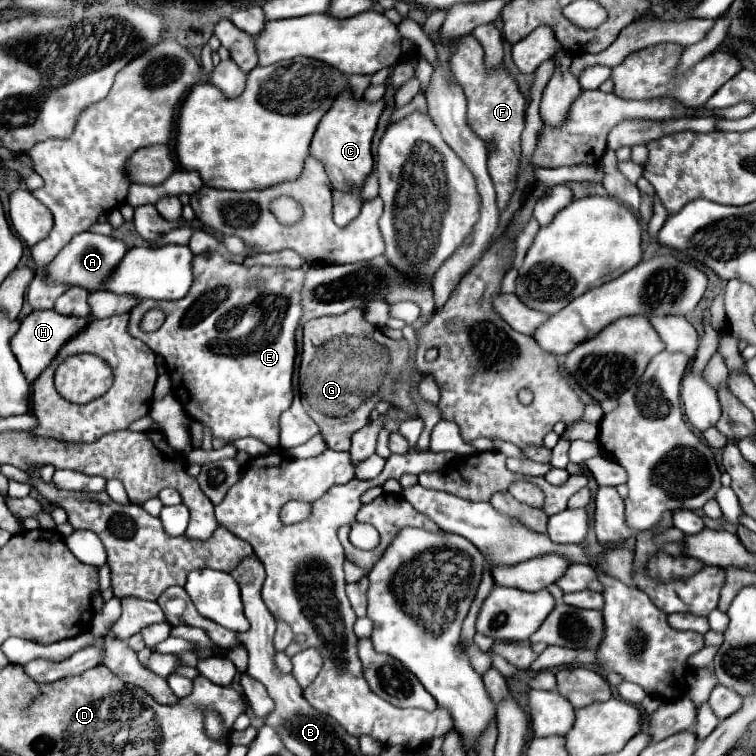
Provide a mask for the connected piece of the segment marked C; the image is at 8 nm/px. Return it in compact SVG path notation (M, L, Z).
M343 92L339 100L333 104L331 112L323 116L317 126L317 132L311 142L311 156L323 162L325 172L335 190L351 192L353 188L361 188L365 178L373 172L373 156L371 156L371 138L377 128L377 120L385 108L385 102L367 102L355 100L351 94Z

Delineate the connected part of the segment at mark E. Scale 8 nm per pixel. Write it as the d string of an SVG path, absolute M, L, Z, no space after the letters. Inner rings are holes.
M203 252L199 256L195 256L195 284L191 286L191 292L181 298L181 300L143 300L143 304L137 304L133 310L131 310L131 318L129 318L129 334L139 338L141 342L145 342L155 354L163 356L165 358L165 364L167 364L167 370L169 370L169 376L171 376L171 382L173 382L173 394L179 398L179 402L183 404L185 412L197 420L197 422L203 422L211 428L213 436L215 438L221 438L221 440L237 440L237 438L245 438L245 436L253 436L253 438L259 438L261 442L265 442L267 446L275 448L279 446L279 416L281 412L285 412L289 406L291 406L291 400L293 400L293 388L291 388L291 378L293 378L293 366L295 366L295 330L297 330L297 322L303 314L303 308L301 308L301 286L303 286L303 276L305 272L299 268L299 270L291 270L291 268L273 268L273 266L243 266L243 264L235 264L235 262L227 262L219 252ZM151 308L161 308L167 318L165 318L165 324L157 330L157 332L151 332L151 334L145 334L141 332L139 328L139 322L141 322L141 316L151 310Z

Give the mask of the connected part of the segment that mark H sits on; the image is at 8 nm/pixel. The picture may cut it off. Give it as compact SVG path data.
M39 310L39 312L31 312L25 320L21 320L19 332L11 338L11 348L15 352L17 362L21 364L21 372L27 378L29 384L33 384L35 378L39 378L39 374L51 364L51 360L57 356L59 348L71 340L71 336L79 334L79 330L83 330L87 324L91 322L91 316L87 318L77 318L77 316L63 316L55 310Z

